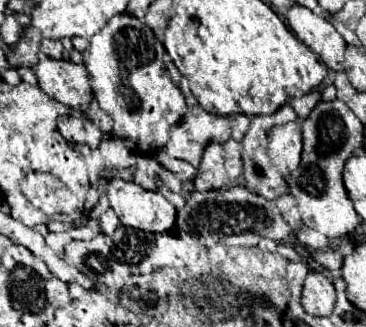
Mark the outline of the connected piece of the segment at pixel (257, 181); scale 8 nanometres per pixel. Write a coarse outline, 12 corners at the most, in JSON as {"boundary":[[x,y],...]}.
{"boundary":[[289,106],[255,116],[243,142],[243,178],[253,194],[275,200],[287,192],[265,154],[273,126],[295,122]]}

